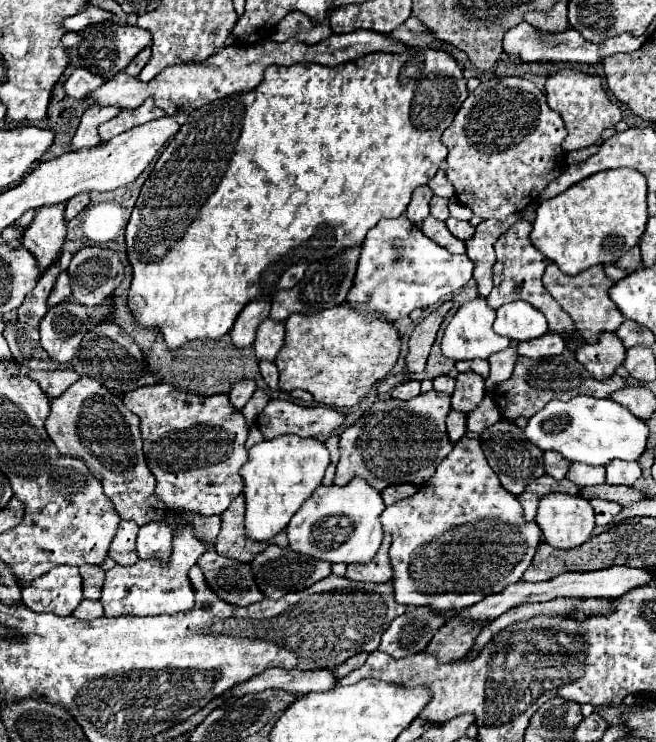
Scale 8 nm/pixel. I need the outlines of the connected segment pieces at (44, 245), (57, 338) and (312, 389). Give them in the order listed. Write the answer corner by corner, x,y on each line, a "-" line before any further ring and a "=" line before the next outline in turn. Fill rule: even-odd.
61,203
41,207
23,237
23,245
37,259
41,275
49,265
53,265
59,259
65,237
67,237
65,205
=
75,301
51,307
39,325
41,345
59,363
71,363
87,331
87,311
=
347,303
329,307
327,311
317,311
313,315
289,315
285,321
285,345
275,359
275,365
279,367
279,389
305,389
315,397
317,403
331,407
353,407
377,381
387,377
399,359
399,349
401,339
393,323
385,321
383,315
361,315

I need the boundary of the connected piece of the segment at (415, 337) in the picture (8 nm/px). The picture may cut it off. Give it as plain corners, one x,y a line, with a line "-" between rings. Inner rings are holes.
453,301
443,303
439,309
435,309
433,313
429,313
411,333
411,341
409,341
409,355
407,355
407,371
411,373
421,373
425,369
431,345
437,337
437,331
447,315
447,311
453,307

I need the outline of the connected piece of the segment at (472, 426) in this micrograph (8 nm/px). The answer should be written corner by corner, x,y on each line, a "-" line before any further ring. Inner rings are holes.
485,397
481,401
481,405
477,405
477,409
473,409
467,415
467,431
475,433
475,435
481,435
483,429
497,423
499,419
501,419
501,413
497,411
497,405
493,403
491,397

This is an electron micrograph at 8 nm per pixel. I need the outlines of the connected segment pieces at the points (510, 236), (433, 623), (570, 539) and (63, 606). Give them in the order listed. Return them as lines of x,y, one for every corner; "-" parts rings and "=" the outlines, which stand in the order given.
521,219
515,225
511,225
507,229
507,233
503,233
497,239
497,243
495,243
497,261
495,261
495,267
493,267
493,283
495,283
495,287
493,287
491,295
487,297
487,303
489,303
489,307
499,309
501,305
505,305
509,301
523,299
523,301
531,303
533,307
537,307
547,317
551,333
571,333
575,329
571,317
561,309
561,305
547,293
547,289
541,283
543,271
547,267
547,259
545,259
545,255
541,255
533,247
533,243
529,239
529,233
531,233
531,223
=
407,607
381,637
379,651
399,659
411,653
421,653
433,635
445,625
445,615
431,607
=
563,493
543,495
541,501
539,501
539,509
537,509
535,521
537,521
537,525
543,531
543,539
551,547
557,547
557,549
569,549
569,547
583,545
593,535
593,529
595,529
593,507
581,495
575,495
575,497
563,495
=
59,565
49,573
37,577
21,591
21,601
37,613
71,615
81,603
81,575
77,567

